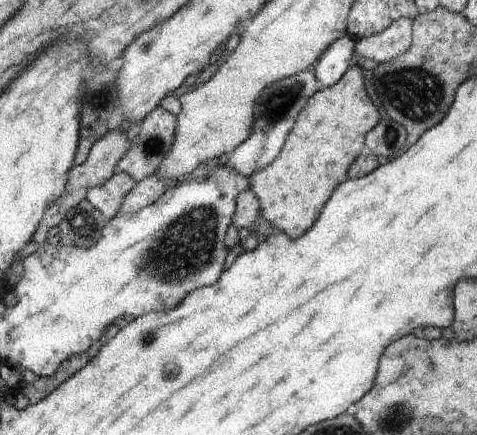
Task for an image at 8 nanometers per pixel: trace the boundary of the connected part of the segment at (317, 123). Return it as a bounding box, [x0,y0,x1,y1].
[249,65,390,239]

